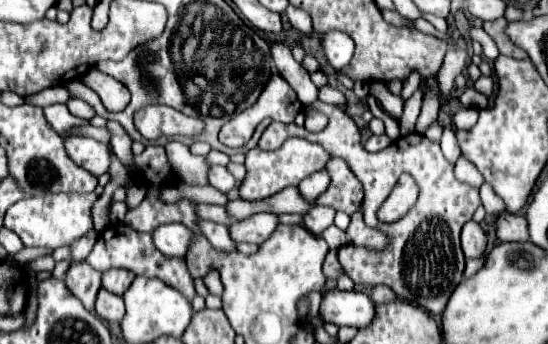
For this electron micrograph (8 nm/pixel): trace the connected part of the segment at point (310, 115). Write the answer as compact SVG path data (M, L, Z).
M304 112L306 114L306 128L310 132L319 132L328 124L328 118L322 112Z

